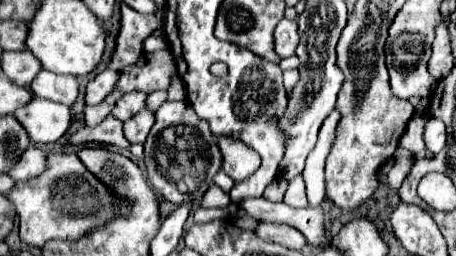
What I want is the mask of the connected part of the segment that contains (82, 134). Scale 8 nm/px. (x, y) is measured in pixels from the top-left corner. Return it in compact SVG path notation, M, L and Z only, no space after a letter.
M107 116L99 126L89 128L89 126L81 126L67 144L75 146L75 144L85 144L85 142L103 142L103 144L113 144L113 146L121 146L127 148L129 142L123 136L123 122L119 122L113 116Z

